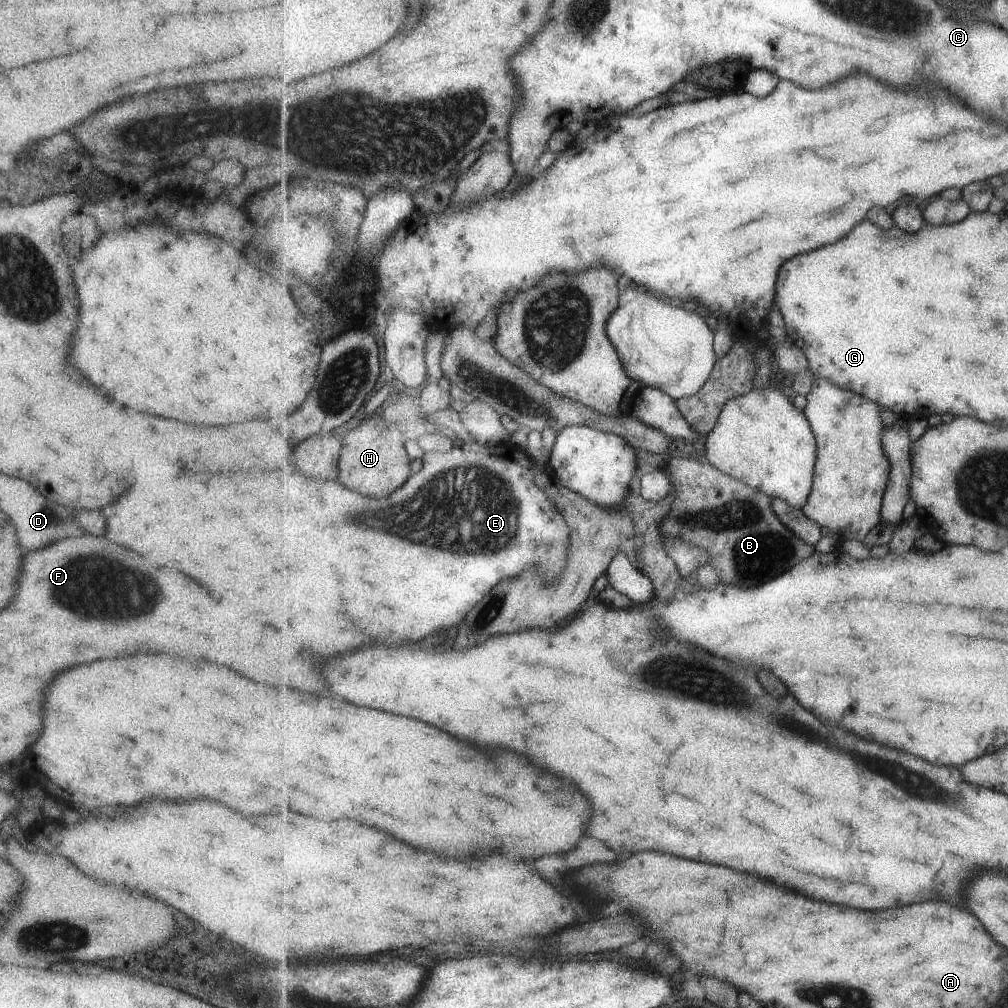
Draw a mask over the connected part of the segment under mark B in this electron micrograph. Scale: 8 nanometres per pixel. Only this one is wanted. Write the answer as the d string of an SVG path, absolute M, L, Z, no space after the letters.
M673 454L669 460L667 471L673 478L676 497L675 504L671 504L675 507L667 516L667 521L660 525L663 535L668 534L670 537L680 538L690 547L699 547L701 552L711 554L713 556L711 564L719 570L719 578L723 582L735 582L739 586L753 586L783 574L815 552L814 545L799 538L779 518L772 505L773 497L720 471L705 459L697 455L677 457L676 454Z

